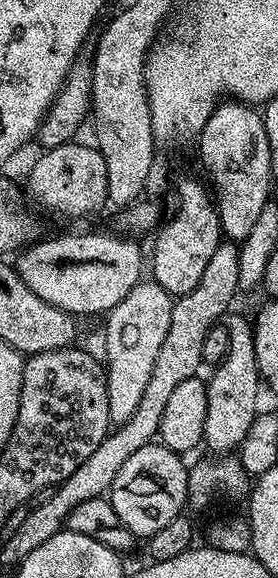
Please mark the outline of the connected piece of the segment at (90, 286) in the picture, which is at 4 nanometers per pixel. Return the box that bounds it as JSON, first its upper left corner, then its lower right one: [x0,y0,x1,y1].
[16,230,142,317]

